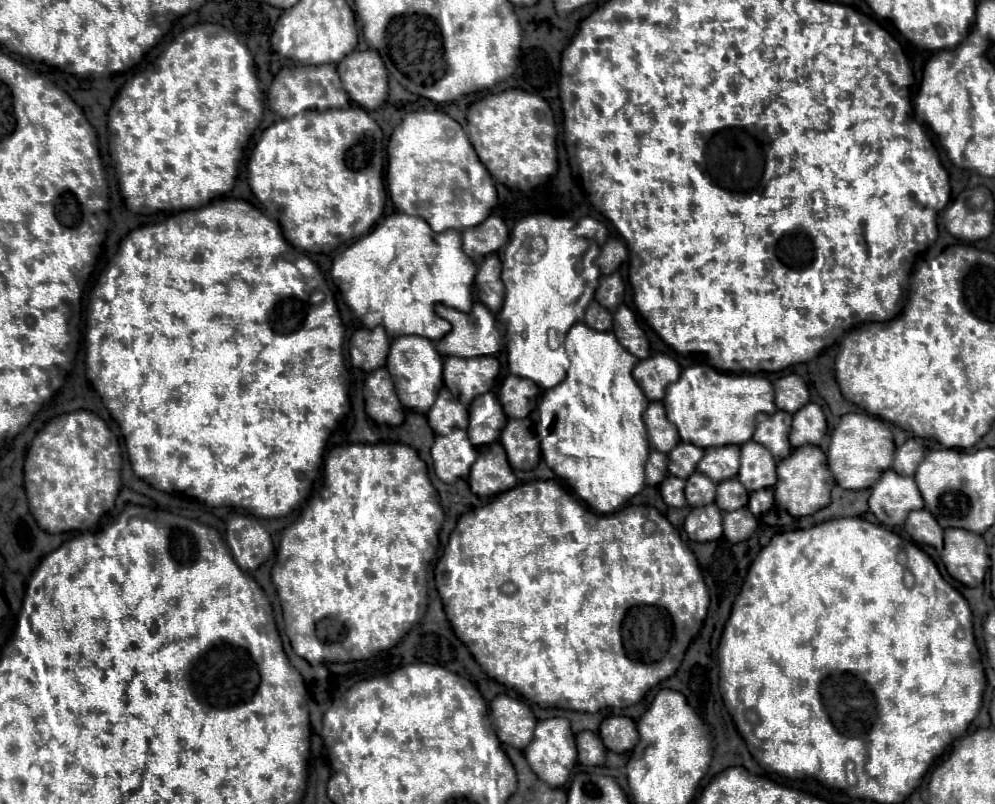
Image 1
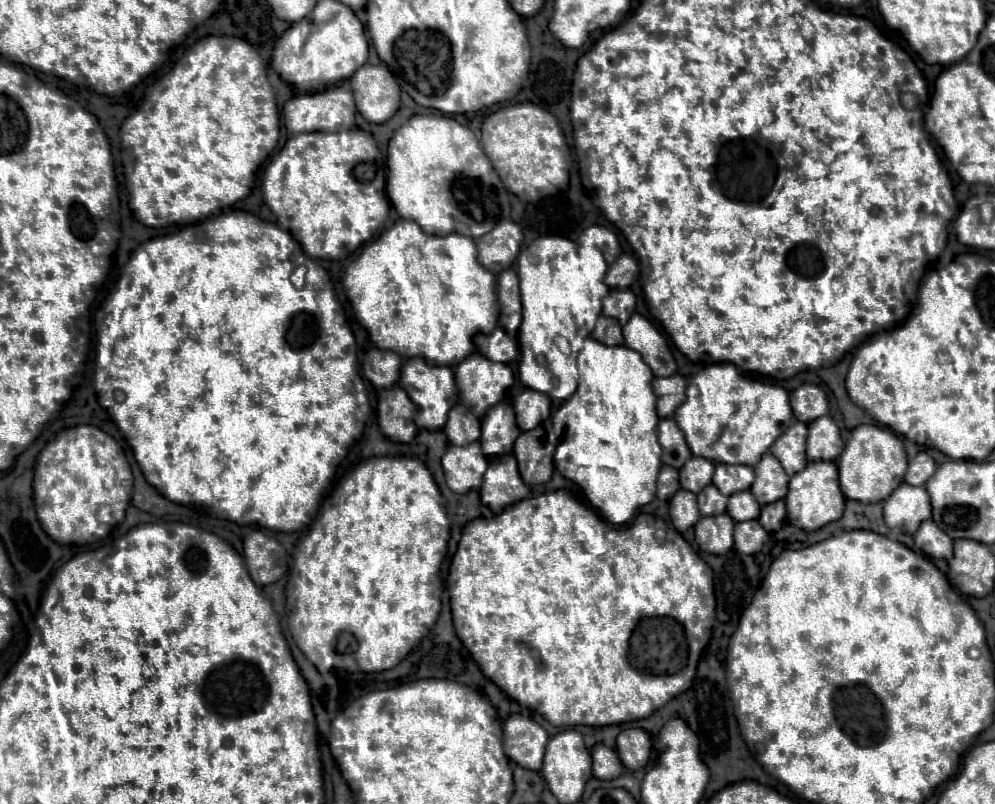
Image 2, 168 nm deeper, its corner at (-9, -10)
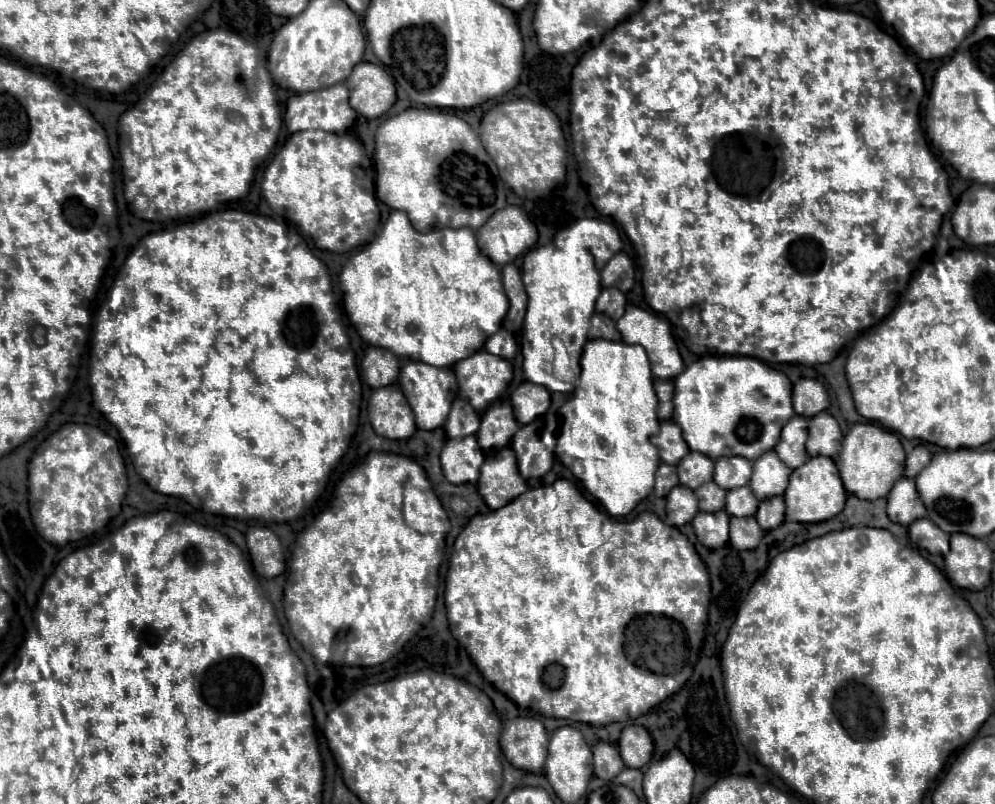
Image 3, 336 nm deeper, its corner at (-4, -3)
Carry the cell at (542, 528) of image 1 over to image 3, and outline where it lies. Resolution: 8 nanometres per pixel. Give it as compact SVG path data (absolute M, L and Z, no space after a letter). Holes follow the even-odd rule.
M557 479L551 485L529 489L505 507L491 511L487 515L473 515L471 531L461 531L455 539L445 585L445 605L451 633L467 649L473 663L489 683L493 683L519 707L533 709L545 717L571 719L595 727L609 725L615 721L637 719L683 687L683 683L691 677L691 669L699 655L703 639L701 625L705 625L707 621L709 599L711 587L707 567L703 565L695 547L678 528L663 523L655 513L649 511L639 513L633 521L612 518L597 509L587 497L583 497L583 493L569 479Z

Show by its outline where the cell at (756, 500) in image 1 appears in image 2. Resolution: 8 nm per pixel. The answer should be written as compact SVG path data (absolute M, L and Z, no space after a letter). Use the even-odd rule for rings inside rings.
M778 500L778 502L772 502L772 504L764 506L758 520L760 520L760 524L764 526L766 532L778 532L786 522L784 500Z

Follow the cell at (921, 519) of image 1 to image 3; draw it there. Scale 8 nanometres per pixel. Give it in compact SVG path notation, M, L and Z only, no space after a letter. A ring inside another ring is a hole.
M927 517L917 519L909 525L909 537L917 547L929 553L947 555L949 551L949 535L945 531L939 531L939 527L935 527L935 523L931 523Z

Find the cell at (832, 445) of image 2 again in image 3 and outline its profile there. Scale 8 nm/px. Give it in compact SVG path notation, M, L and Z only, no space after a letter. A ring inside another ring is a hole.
M821 411L819 415L809 419L807 453L811 457L817 457L817 455L837 457L841 441L843 441L843 433L833 415L829 415L827 411Z

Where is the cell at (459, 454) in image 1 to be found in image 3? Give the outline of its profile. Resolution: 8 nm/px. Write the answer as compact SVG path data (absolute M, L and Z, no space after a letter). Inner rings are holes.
M475 435L463 439L449 439L441 451L443 475L449 483L477 483L479 467L483 463L481 447L477 445Z

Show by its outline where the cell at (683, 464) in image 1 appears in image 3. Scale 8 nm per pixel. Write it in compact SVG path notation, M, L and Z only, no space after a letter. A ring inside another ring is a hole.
M691 451L677 465L681 485L697 489L699 485L711 481L713 479L713 465L715 465L713 459L709 459L707 455L699 455L699 453Z

